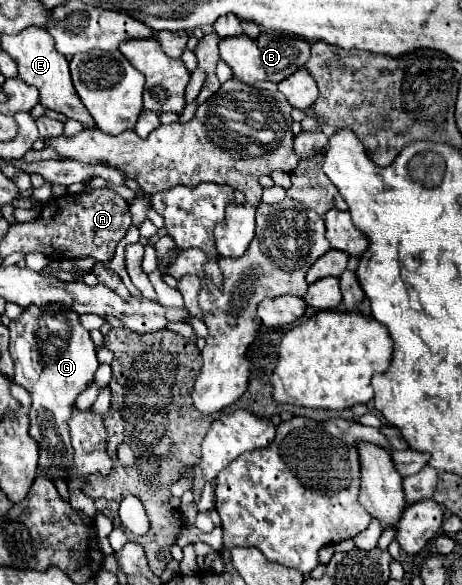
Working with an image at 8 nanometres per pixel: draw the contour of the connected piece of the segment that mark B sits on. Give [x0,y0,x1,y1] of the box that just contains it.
[219,32,311,84]

